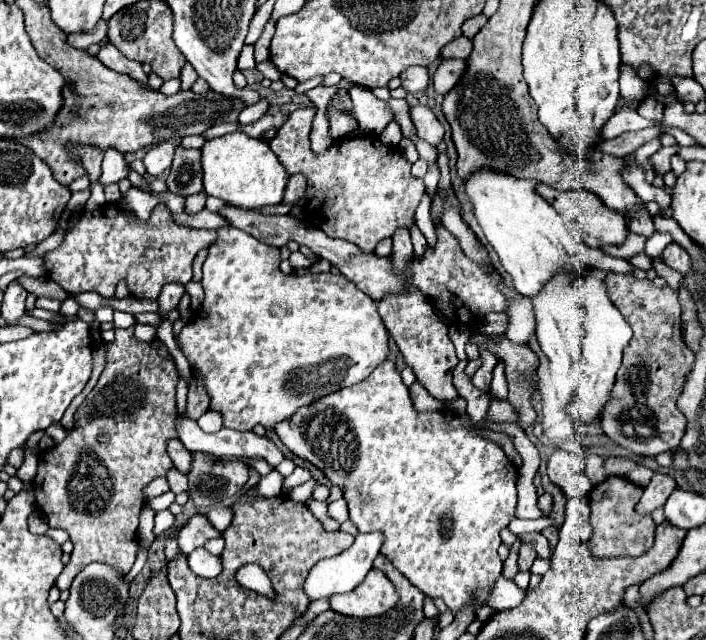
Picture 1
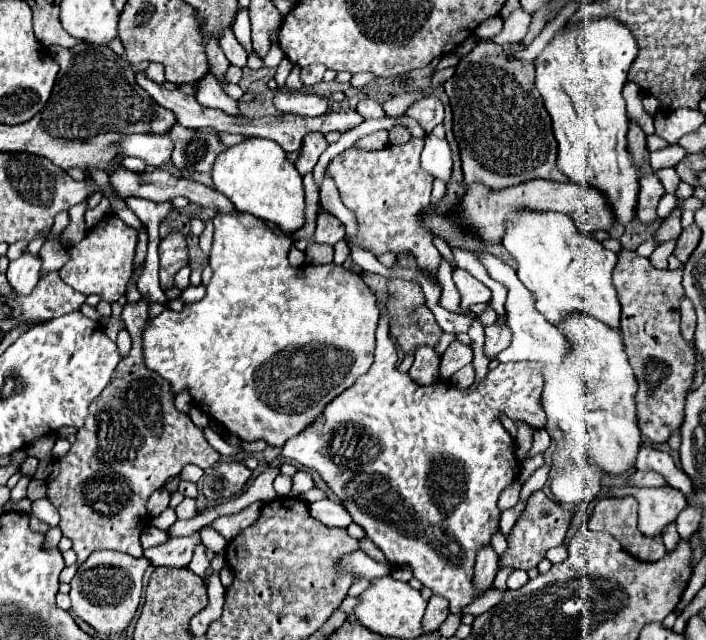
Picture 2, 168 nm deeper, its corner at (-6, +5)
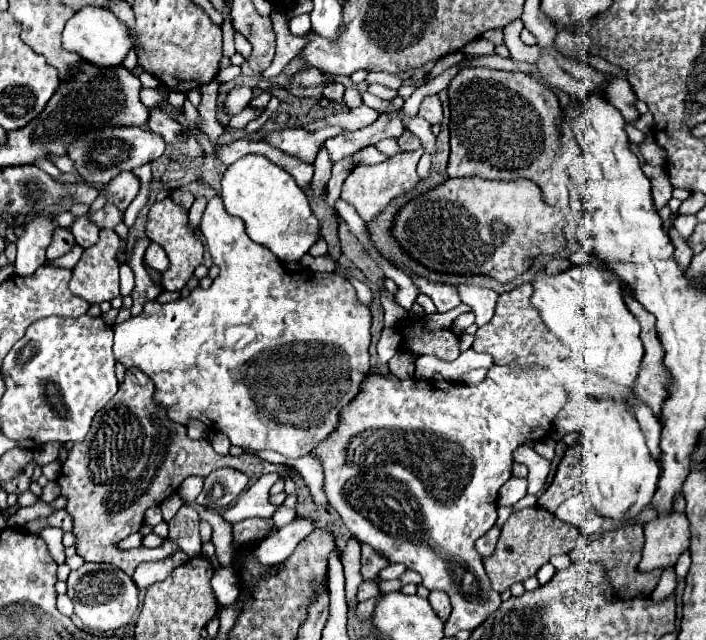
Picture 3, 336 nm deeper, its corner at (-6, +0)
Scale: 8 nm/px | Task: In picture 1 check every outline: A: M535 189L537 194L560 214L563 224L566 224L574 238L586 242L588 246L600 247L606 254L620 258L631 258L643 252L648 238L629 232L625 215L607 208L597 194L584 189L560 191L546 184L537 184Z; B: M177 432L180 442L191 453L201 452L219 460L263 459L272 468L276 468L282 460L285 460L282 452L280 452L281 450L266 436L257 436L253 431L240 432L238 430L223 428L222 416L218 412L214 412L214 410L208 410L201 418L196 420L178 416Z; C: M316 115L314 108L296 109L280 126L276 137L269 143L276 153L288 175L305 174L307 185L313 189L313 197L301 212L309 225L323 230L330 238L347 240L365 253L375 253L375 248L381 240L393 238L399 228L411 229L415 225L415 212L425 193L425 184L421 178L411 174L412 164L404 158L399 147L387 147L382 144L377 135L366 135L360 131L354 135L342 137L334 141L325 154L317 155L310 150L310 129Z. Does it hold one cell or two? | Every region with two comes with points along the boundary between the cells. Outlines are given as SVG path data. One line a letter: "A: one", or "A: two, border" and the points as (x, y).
A: two, border (628, 231), (620, 243), (604, 243), (599, 246)
B: two, border (196, 420), (197, 425), (207, 432), (215, 432), (222, 426)
C: one

